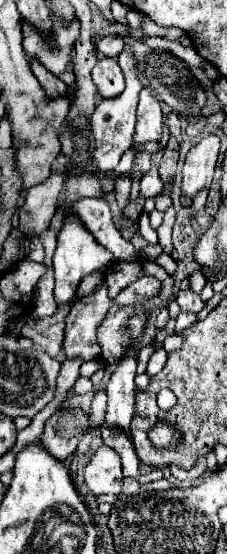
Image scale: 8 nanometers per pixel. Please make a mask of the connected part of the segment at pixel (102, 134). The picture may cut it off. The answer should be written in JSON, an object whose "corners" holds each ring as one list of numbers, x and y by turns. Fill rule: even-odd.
{"corners":[[123,49,117,57,119,61,119,67,125,75,125,91,121,95,117,95,115,99,103,99,93,115,91,115,91,127,93,127,93,137,95,137,95,143,97,143,97,149,95,149,95,163,99,165,101,171,109,171,113,169,121,155,131,147,131,139,133,139,133,133,135,133,135,109,137,109,137,97,139,97,139,91,141,91,141,81,137,77,137,61,133,57,133,53,129,49]]}

